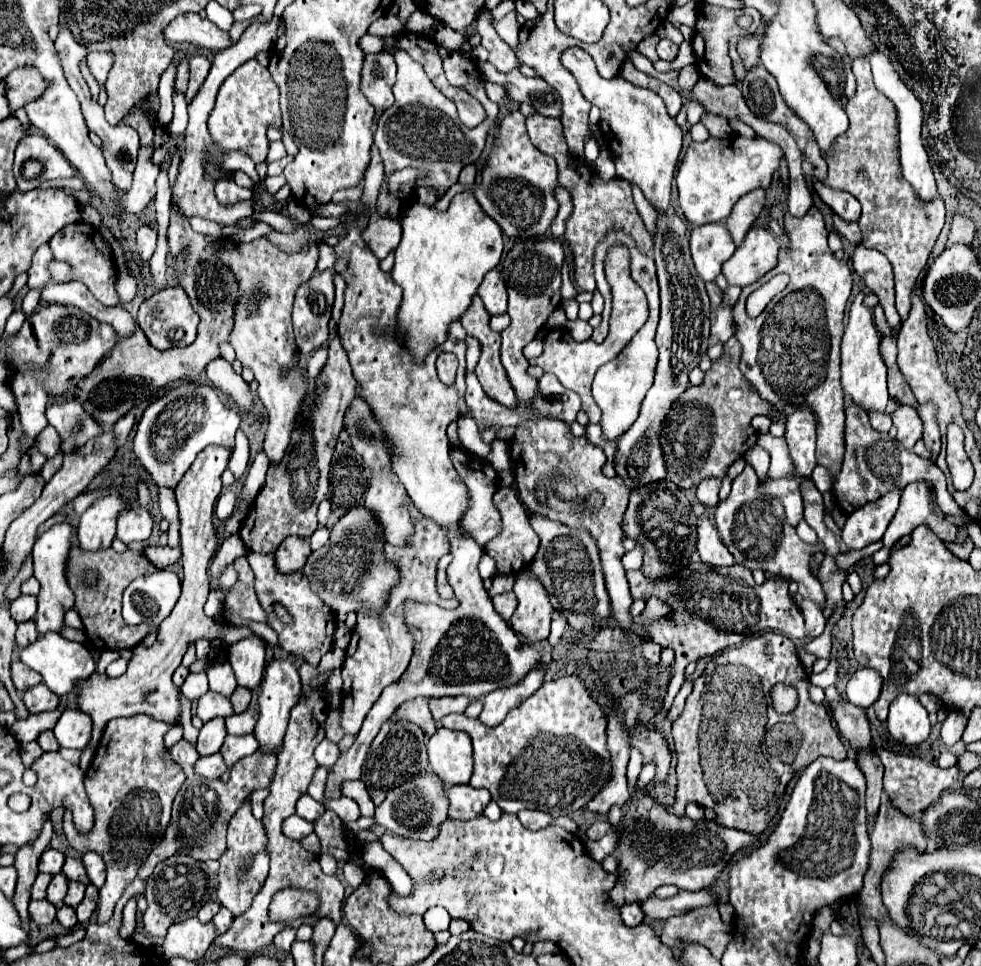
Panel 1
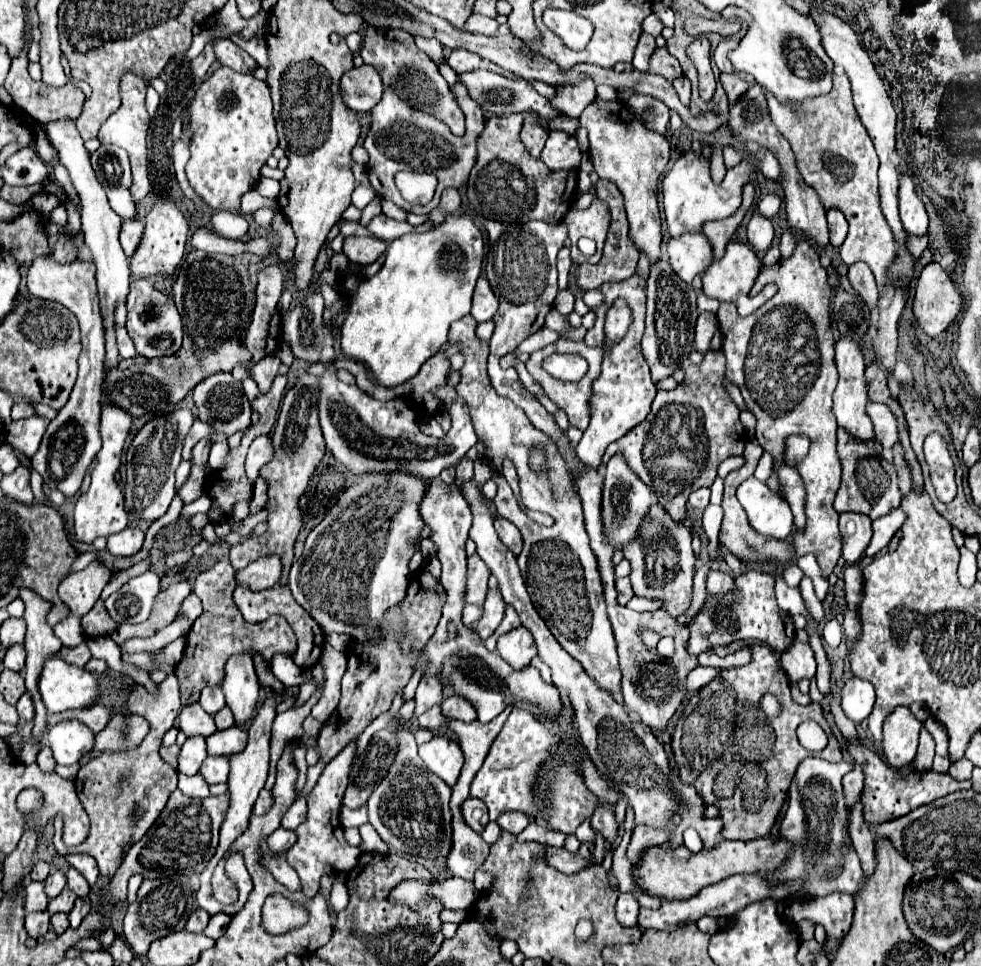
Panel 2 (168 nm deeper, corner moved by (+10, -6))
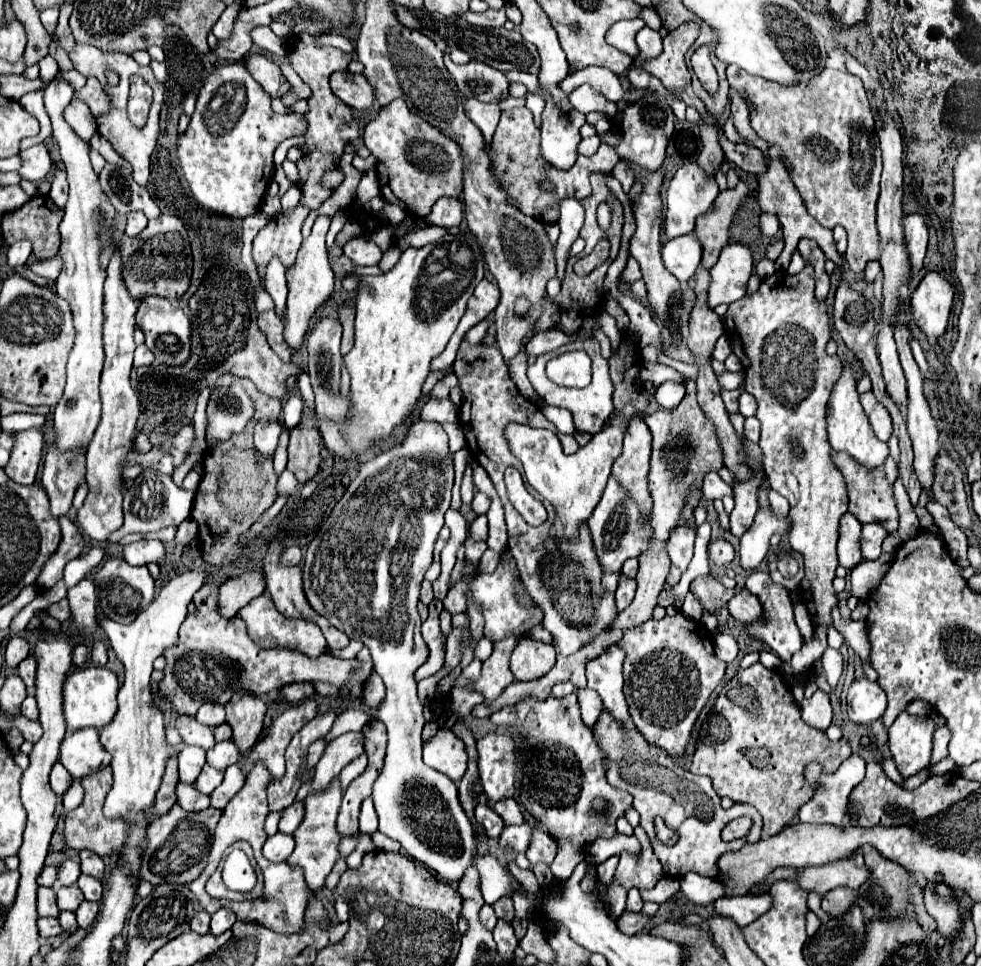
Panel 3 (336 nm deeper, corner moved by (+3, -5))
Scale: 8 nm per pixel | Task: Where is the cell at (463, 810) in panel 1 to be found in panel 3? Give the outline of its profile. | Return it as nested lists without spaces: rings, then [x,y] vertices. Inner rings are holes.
[[[478,803],[476,811],[474,811],[480,827],[486,831],[486,835],[490,839],[498,839],[502,829],[504,829],[504,821],[498,817],[498,813],[494,813],[486,803]]]

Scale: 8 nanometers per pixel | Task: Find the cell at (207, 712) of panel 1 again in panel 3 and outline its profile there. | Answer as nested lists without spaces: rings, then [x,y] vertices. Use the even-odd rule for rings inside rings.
[[[180,715],[176,719],[176,729],[180,731],[182,739],[188,745],[200,745],[204,749],[212,749],[216,739],[214,739],[214,727],[208,727],[200,723],[196,717],[190,715]]]

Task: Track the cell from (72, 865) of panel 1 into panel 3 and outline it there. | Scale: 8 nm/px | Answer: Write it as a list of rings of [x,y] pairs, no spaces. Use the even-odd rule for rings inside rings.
[[[80,875],[78,887],[82,889],[82,893],[88,901],[100,901],[102,899],[102,883],[98,879],[94,879],[90,875]]]

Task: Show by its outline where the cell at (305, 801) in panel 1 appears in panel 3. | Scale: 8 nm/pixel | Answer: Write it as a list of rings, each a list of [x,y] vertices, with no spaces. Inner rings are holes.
[[[296,801],[294,805],[290,805],[288,809],[282,811],[282,819],[280,819],[280,825],[278,825],[278,831],[282,833],[294,833],[298,829],[298,825],[302,823],[304,819],[304,803]]]

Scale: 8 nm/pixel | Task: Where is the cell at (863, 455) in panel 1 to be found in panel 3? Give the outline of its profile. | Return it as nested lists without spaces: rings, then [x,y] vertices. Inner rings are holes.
[[[832,453],[834,463],[838,465],[838,469],[844,473],[846,479],[846,487],[848,487],[848,511],[852,515],[856,515],[856,519],[860,523],[882,523],[886,525],[886,529],[892,533],[898,529],[898,509],[896,509],[896,499],[892,493],[892,485],[886,479],[882,469],[868,469],[864,465],[860,465],[854,457],[850,457],[848,453]]]

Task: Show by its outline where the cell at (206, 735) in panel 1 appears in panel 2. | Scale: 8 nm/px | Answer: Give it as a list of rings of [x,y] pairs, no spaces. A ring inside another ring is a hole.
[[[193,736],[187,738],[187,742],[183,744],[179,758],[177,758],[177,770],[181,774],[187,776],[195,776],[199,772],[201,762],[207,758],[207,750],[205,750],[205,738],[203,736]]]

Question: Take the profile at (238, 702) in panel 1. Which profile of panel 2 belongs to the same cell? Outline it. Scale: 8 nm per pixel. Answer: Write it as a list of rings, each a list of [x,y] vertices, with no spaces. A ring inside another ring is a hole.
[[[227,706],[221,712],[215,714],[215,726],[217,726],[217,730],[225,730],[225,728],[229,728],[233,724],[235,724],[235,720],[233,720],[233,714],[231,714],[231,710]]]

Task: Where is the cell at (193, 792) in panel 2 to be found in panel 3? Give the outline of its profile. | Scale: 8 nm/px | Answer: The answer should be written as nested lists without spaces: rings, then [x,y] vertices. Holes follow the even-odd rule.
[[[180,783],[176,787],[176,795],[178,795],[178,803],[186,811],[202,811],[210,807],[210,795],[200,793],[192,783]]]

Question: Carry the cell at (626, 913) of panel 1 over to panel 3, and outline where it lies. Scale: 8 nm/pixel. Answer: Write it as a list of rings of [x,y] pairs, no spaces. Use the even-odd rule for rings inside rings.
[[[630,889],[630,891],[628,891],[628,903],[626,903],[626,911],[638,913],[640,909],[642,909],[642,897],[640,897],[640,891],[638,891],[638,889]]]

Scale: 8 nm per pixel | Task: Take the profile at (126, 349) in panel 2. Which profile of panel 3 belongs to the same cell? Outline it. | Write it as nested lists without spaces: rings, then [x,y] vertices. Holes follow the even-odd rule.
[[[138,345],[134,351],[134,365],[152,365],[154,355],[150,353],[150,349],[146,349],[146,345]]]

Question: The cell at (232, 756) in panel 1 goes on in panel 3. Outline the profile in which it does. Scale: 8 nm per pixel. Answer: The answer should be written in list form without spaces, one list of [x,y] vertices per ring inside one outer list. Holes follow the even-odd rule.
[[[206,765],[206,767],[202,769],[202,773],[198,775],[198,779],[196,779],[194,785],[198,787],[200,793],[210,795],[222,781],[224,781],[224,771],[218,771],[218,769],[214,769],[212,765]]]

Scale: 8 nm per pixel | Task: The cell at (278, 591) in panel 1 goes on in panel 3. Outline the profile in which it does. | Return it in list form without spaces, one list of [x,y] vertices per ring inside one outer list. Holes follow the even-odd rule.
[[[262,593],[262,595],[256,597],[254,601],[250,601],[246,607],[242,607],[242,609],[238,611],[238,615],[246,621],[250,637],[252,637],[258,645],[262,645],[262,647],[292,647],[292,649],[300,649],[300,651],[308,653],[310,657],[318,657],[318,655],[322,655],[322,653],[328,651],[328,643],[326,643],[320,627],[314,625],[314,623],[310,623],[310,621],[284,617],[284,615],[276,609],[270,593]]]

